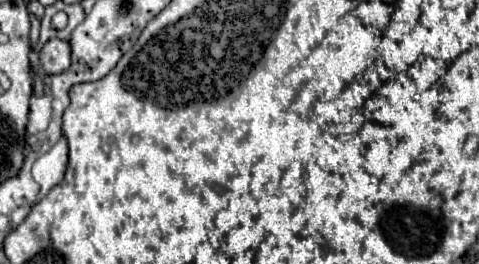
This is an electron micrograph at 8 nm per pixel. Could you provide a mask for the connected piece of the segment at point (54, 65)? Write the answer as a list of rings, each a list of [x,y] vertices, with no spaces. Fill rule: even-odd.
[[[49,40],[41,50],[41,64],[47,74],[57,74],[69,68],[69,42]]]

